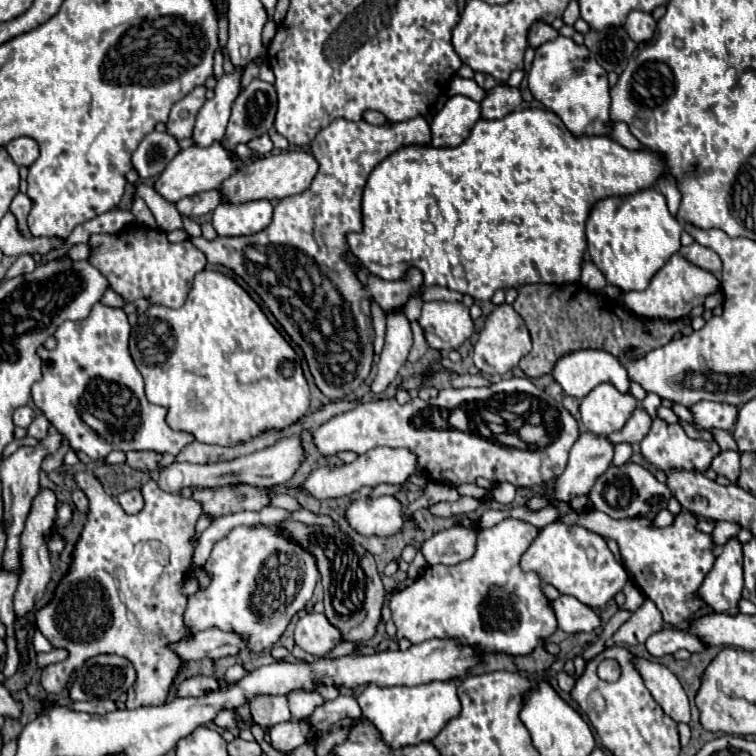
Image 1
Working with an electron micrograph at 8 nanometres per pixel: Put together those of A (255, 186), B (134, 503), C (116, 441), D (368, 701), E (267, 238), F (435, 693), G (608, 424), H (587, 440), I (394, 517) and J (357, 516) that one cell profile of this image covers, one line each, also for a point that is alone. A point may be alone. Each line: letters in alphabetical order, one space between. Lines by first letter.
A
B
C
D F
E
G
H
I J

